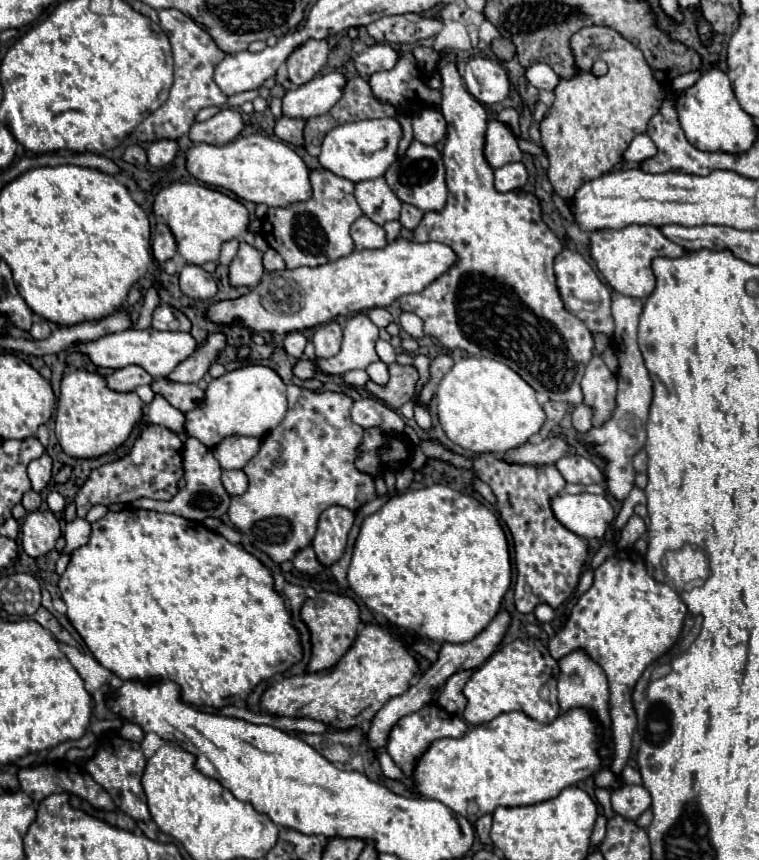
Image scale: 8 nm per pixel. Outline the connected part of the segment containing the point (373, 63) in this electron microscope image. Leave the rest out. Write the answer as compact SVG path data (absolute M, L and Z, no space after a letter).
M376 43L376 45L362 49L354 57L354 67L360 75L372 75L376 71L392 69L396 65L396 59L398 59L396 49L392 49L390 45L384 45L384 43Z

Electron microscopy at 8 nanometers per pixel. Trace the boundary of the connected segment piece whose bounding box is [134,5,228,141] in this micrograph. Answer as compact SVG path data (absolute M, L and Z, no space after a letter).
M148 5L140 7L140 13L150 17L160 29L168 35L172 53L174 53L174 85L170 89L170 95L164 105L160 105L154 113L150 113L136 129L134 135L138 141L158 141L158 139L180 139L188 133L190 125L194 123L194 117L204 107L218 107L226 105L228 97L216 87L212 75L216 65L224 59L224 53L216 47L212 37L196 25L190 17L180 13L178 9L152 9Z

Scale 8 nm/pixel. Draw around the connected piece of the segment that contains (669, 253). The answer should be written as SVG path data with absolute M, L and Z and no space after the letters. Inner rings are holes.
M628 225L624 229L600 229L594 231L590 235L590 257L594 259L598 271L602 273L602 277L606 279L606 283L628 297L638 297L638 299L646 299L652 293L652 283L656 283L652 279L652 259L654 257L680 257L686 251L668 241L658 227L652 225Z

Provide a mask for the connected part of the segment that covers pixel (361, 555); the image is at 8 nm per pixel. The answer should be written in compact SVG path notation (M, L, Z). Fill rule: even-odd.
M446 485L412 489L390 497L382 509L362 521L352 551L348 583L368 609L386 617L392 625L436 643L466 643L494 619L512 583L506 535L498 517L474 497Z

